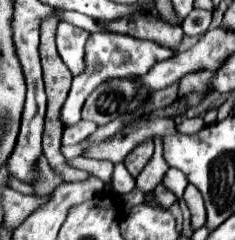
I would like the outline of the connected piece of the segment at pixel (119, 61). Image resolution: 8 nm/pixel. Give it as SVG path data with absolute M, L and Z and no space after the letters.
M95 32L89 36L87 46L85 46L85 70L73 78L69 96L61 108L61 124L63 128L73 126L81 120L81 106L87 100L87 96L105 80L111 76L143 76L143 72L149 72L151 66L159 60L167 60L167 56L173 56L171 48L161 46L155 40L139 40L127 34L117 34L117 32Z

